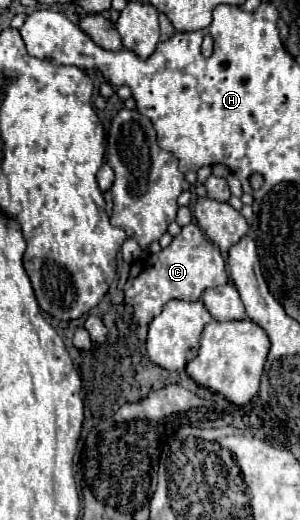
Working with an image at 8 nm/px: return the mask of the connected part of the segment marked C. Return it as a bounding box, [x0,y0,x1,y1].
[124,224,228,324]

